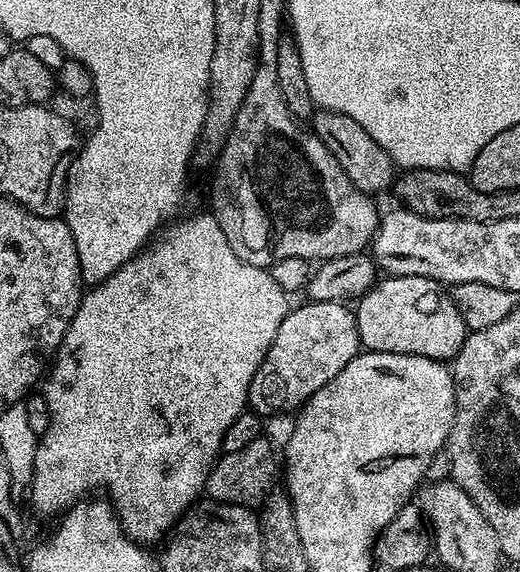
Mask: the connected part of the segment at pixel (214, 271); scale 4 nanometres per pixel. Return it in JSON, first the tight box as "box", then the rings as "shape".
{"box":[28,214,288,545],"shape":[[[213,214],[194,215],[183,223],[178,222],[171,222],[124,266],[116,269],[116,273],[112,273],[103,283],[91,286],[79,299],[70,328],[64,333],[62,344],[45,376],[44,396],[50,424],[38,439],[34,470],[28,479],[30,499],[42,515],[65,513],[78,500],[85,500],[91,493],[97,492],[94,491],[97,487],[103,487],[121,520],[124,534],[142,545],[151,545],[158,538],[161,540],[203,494],[206,479],[222,451],[224,433],[228,433],[228,425],[232,425],[232,421],[236,421],[236,417],[247,410],[252,377],[256,377],[256,369],[260,369],[276,337],[276,329],[280,329],[280,321],[284,321],[288,310],[287,292],[282,291],[276,281],[272,281],[267,268],[248,265],[248,261],[238,256],[236,249],[228,245],[228,237],[224,237],[224,229],[220,229],[220,221],[216,221]]]}

